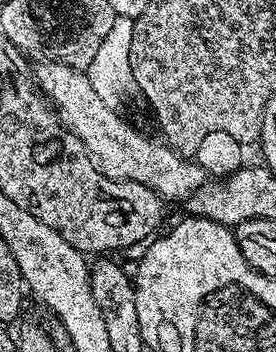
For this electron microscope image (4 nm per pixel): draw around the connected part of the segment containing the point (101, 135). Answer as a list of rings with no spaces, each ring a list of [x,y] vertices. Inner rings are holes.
[[[39,61],[33,67],[32,77],[37,89],[47,102],[57,110],[58,117],[67,130],[84,144],[87,154],[94,160],[99,172],[118,182],[135,182],[152,188],[163,200],[191,198],[195,192],[206,185],[208,175],[197,161],[183,158],[171,150],[165,141],[149,142],[138,130],[133,130],[118,115],[115,107],[104,104],[96,96],[89,77],[83,71],[66,66],[63,62]]]

